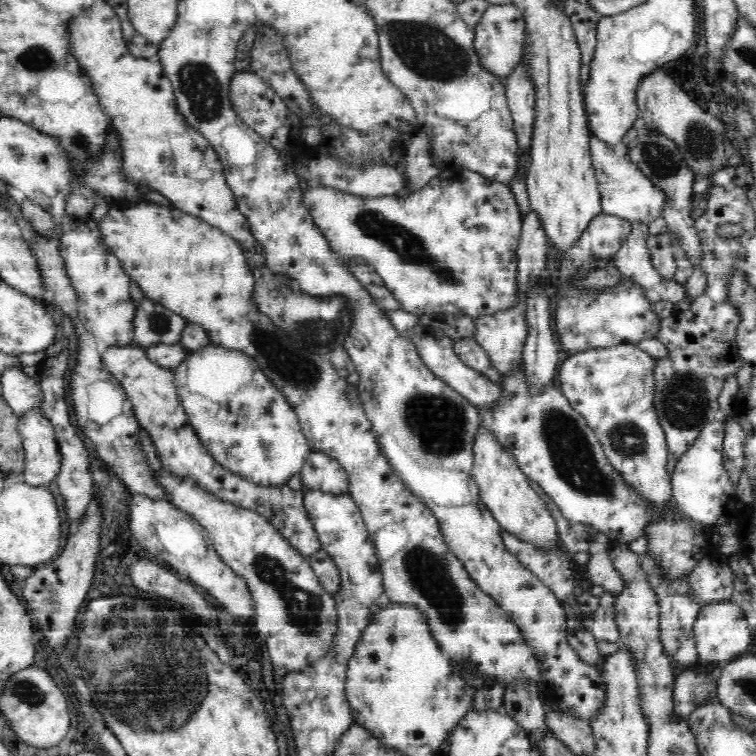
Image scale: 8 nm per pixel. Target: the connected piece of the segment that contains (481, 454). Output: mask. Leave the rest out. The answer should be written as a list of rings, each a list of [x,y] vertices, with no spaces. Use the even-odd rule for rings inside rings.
[[[479,425],[474,434],[471,478],[479,488],[479,498],[502,528],[522,540],[541,546],[559,544],[556,525],[547,504],[530,484],[531,478],[522,472],[514,454],[497,439],[496,433],[488,425]]]

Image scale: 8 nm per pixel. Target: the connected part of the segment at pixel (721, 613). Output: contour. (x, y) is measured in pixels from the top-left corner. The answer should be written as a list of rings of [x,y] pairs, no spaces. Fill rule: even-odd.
[[[730,598],[711,601],[699,610],[693,624],[699,662],[723,664],[733,660],[748,650],[748,646],[752,644],[752,638],[755,635],[754,631],[748,624],[742,608],[731,602]]]

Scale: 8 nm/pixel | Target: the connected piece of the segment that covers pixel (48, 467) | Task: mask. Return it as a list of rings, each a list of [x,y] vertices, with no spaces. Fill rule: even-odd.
[[[28,408],[19,417],[17,429],[26,455],[26,473],[22,476],[22,483],[31,487],[53,484],[61,459],[51,422],[40,408]]]

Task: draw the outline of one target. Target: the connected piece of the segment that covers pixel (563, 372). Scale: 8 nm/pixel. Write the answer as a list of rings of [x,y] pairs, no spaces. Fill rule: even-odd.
[[[637,347],[604,348],[569,356],[560,365],[560,390],[601,442],[616,470],[656,504],[670,501],[671,480],[666,473],[667,449],[654,401],[657,399],[656,362]]]

